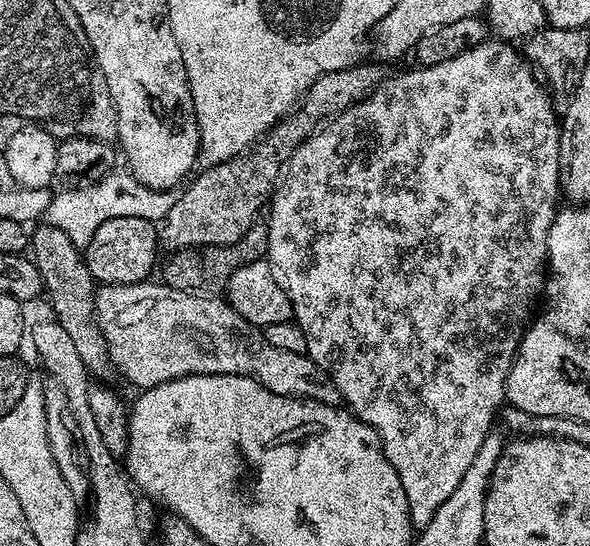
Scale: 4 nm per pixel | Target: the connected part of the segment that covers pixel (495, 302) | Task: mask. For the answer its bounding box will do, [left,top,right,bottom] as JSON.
[265,41,561,525]

